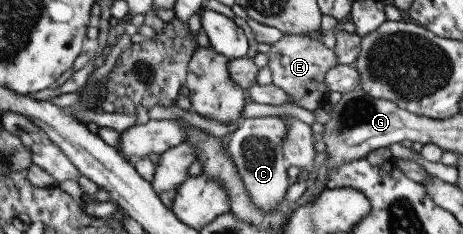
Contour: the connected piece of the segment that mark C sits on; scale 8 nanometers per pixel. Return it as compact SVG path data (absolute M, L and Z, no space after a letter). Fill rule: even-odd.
M267 116L243 119L238 122L236 129L229 133L226 151L244 190L250 196L250 201L262 212L278 209L278 204L282 202L292 181L285 173L287 163L281 154L282 142L287 131L284 120L277 116Z

